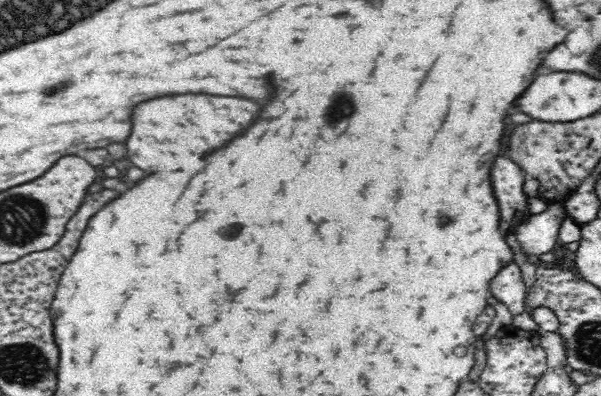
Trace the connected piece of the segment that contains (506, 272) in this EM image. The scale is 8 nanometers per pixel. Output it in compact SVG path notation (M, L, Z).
M512 260L510 265L502 268L490 283L490 293L497 301L504 303L513 316L526 311L525 297L527 287L524 286L522 271Z

